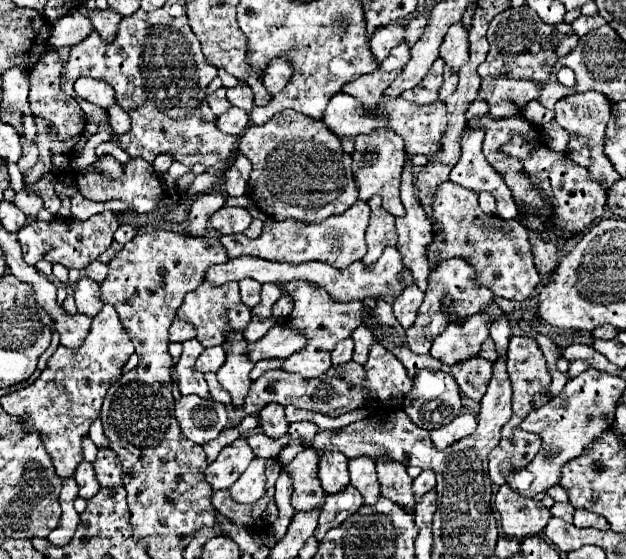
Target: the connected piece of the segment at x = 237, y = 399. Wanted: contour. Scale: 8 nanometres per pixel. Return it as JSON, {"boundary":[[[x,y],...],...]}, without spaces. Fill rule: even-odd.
{"boundary":[[[230,332],[226,340],[232,342],[232,348],[226,352],[226,362],[218,370],[218,382],[232,396],[232,406],[242,408],[248,388],[252,384],[248,374],[254,364],[244,354],[248,344],[242,340],[242,332]]]}

